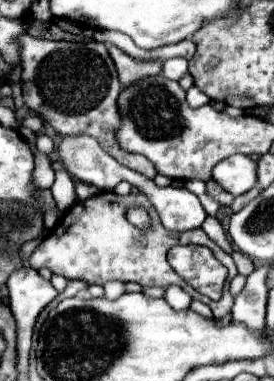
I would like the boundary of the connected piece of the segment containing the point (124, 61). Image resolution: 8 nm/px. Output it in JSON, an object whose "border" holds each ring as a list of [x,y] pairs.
{"border":[[[108,46],[108,52],[116,64],[116,70],[118,70],[118,78],[120,78],[120,86],[126,88],[142,78],[148,78],[148,76],[156,76],[160,74],[162,70],[162,62],[160,60],[134,60],[130,56],[126,56],[120,48],[116,46]]]}

